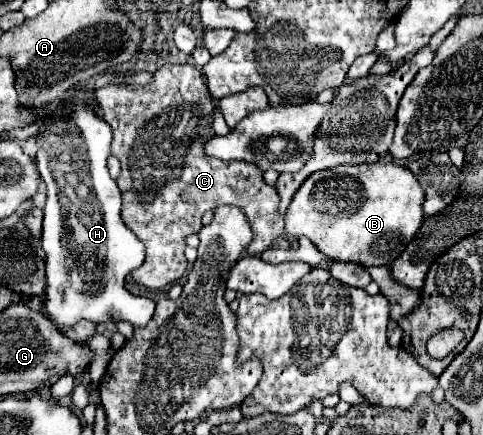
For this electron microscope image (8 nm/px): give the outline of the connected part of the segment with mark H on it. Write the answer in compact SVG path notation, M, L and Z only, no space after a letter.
M71 88L69 104L61 108L65 116L53 116L47 124L41 126L37 136L37 168L47 184L47 202L45 202L45 220L41 246L47 252L47 280L49 288L45 290L45 314L55 322L59 330L73 326L79 320L89 322L107 322L107 320L125 320L133 326L147 326L155 314L155 302L141 296L131 296L125 288L125 276L139 268L145 258L143 242L123 224L121 220L121 190L115 180L109 176L107 158L111 154L111 130L85 102L87 90Z

